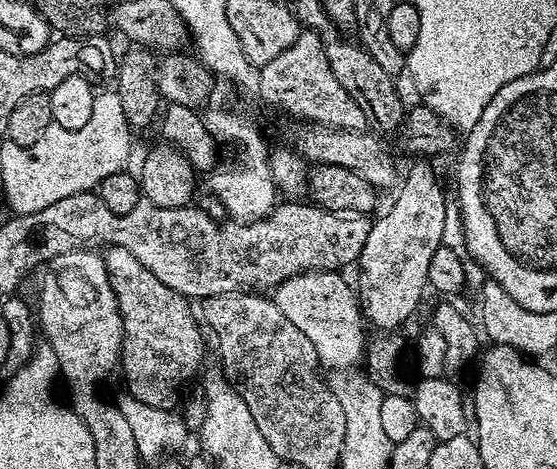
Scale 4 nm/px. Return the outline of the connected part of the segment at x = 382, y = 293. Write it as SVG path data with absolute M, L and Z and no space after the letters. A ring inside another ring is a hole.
M417 161L409 171L409 176L400 184L401 192L389 207L386 215L378 214L373 219L371 233L367 233L367 245L359 260L361 267L361 287L359 302L370 324L385 329L397 329L417 311L421 298L427 292L431 257L435 249L443 246L445 235L445 195L432 162ZM370 319L370 320L369 320Z

